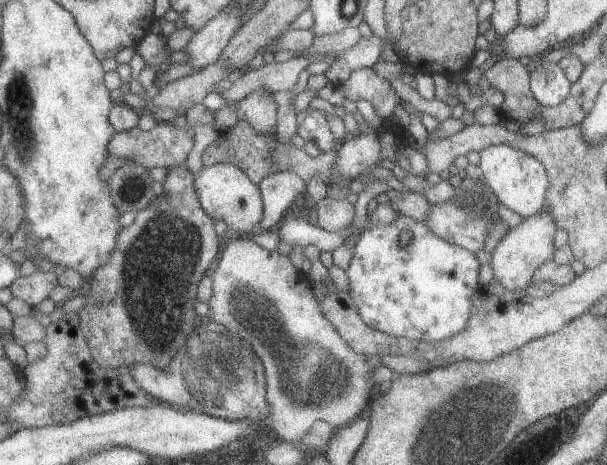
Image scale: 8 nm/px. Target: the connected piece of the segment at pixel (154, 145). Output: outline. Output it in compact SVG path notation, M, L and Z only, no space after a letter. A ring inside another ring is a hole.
M156 122L155 127L148 131L143 131L135 126L129 131L115 132L115 135L112 135L109 143L107 143L107 156L127 159L127 162L135 162L145 170L179 166L187 157L193 145L193 131L191 128L197 124L199 122L192 123L190 127L185 125L184 129L179 129L169 122Z

